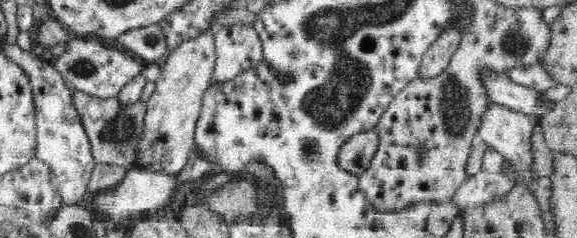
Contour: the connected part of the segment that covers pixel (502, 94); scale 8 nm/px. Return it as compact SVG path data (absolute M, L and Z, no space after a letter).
M491 67L482 68L482 71L480 72L480 79L485 87L488 100L499 104L504 104L515 111L524 112L529 116L531 113L535 113L535 115L537 115L537 121L539 118L541 118L543 113L549 111L549 108L551 108L551 106L546 106L546 104L540 100L539 92L536 92L532 88L515 84L515 82L513 82L507 75Z

